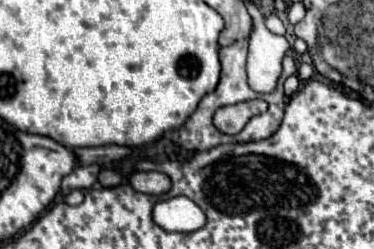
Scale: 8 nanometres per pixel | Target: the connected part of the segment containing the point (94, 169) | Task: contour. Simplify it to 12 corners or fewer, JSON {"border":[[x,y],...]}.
{"border":[[78,165],[62,179],[62,193],[90,189],[98,179],[98,165]]}

